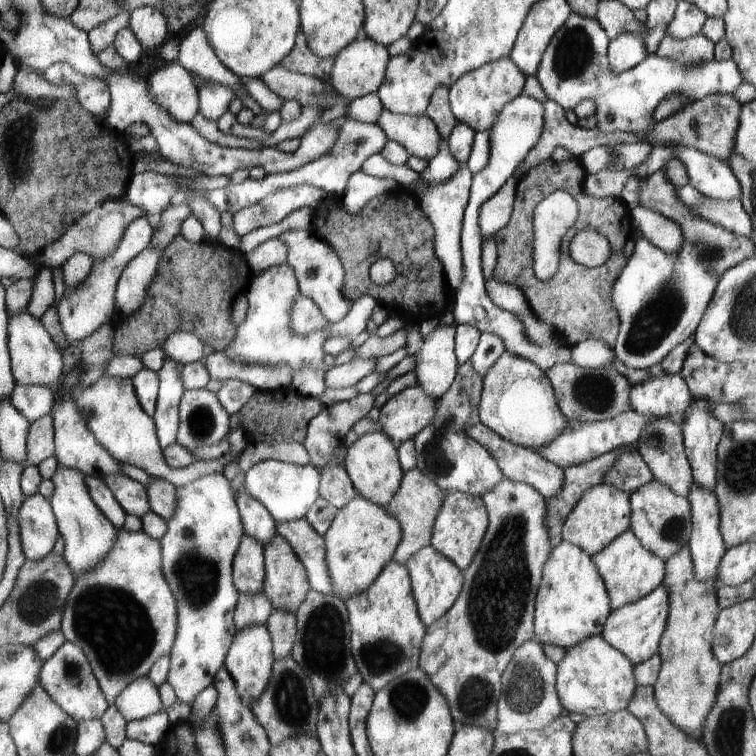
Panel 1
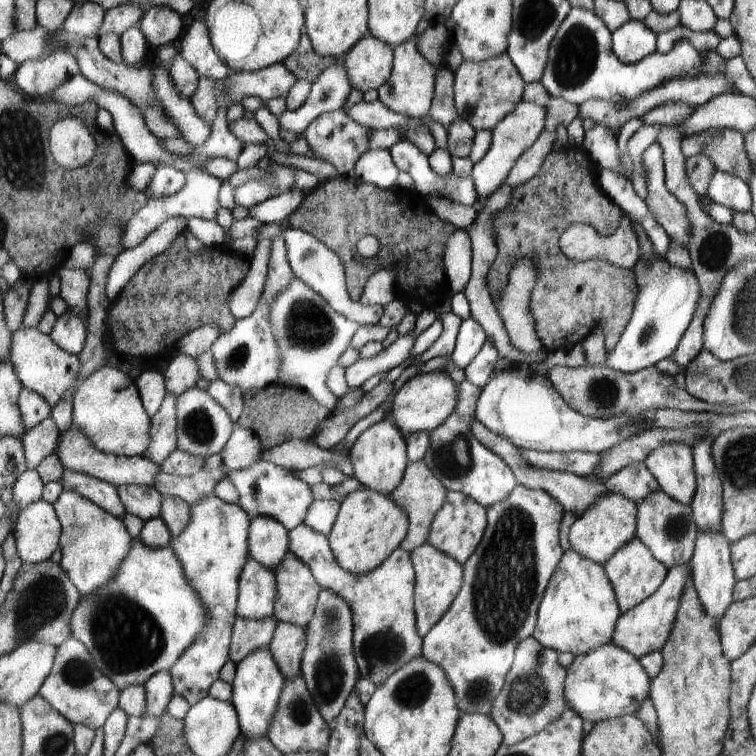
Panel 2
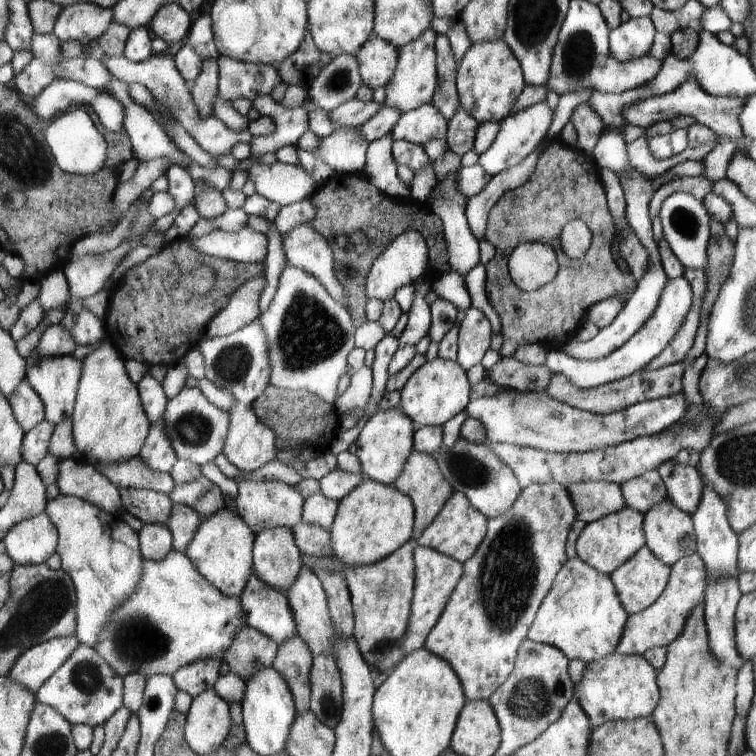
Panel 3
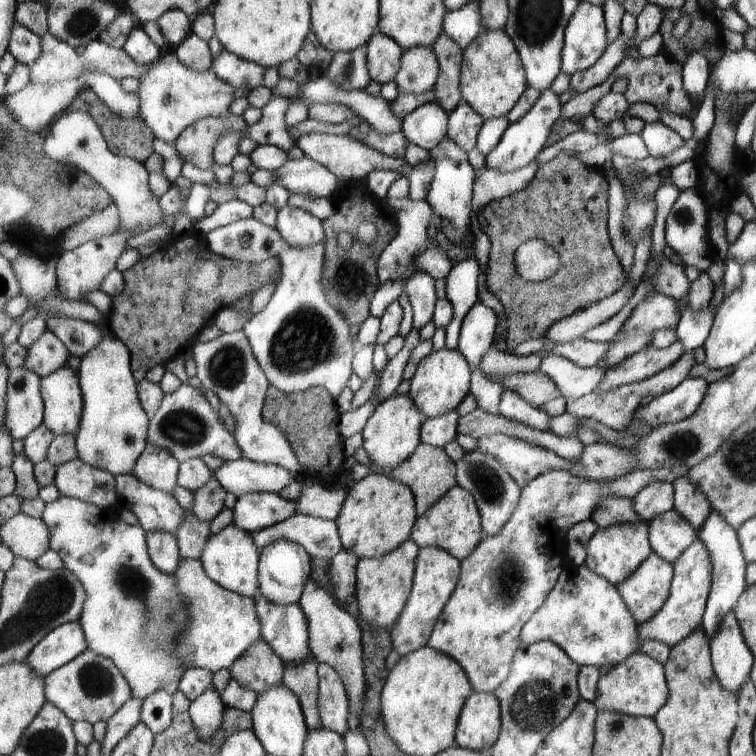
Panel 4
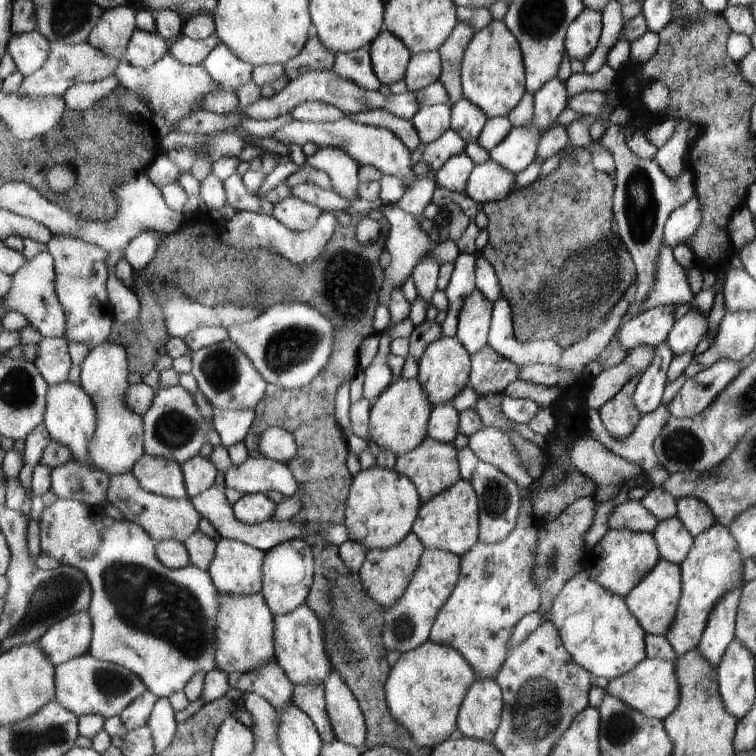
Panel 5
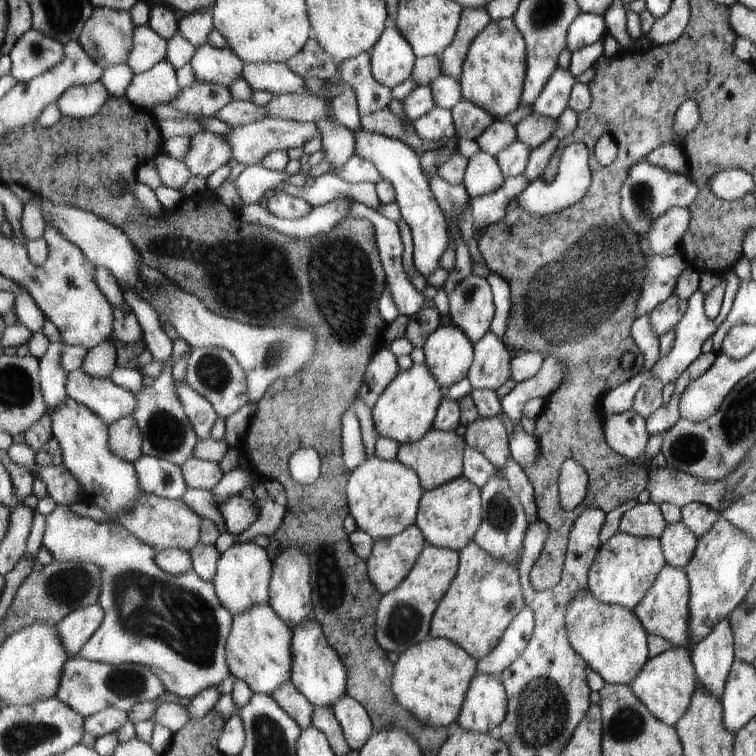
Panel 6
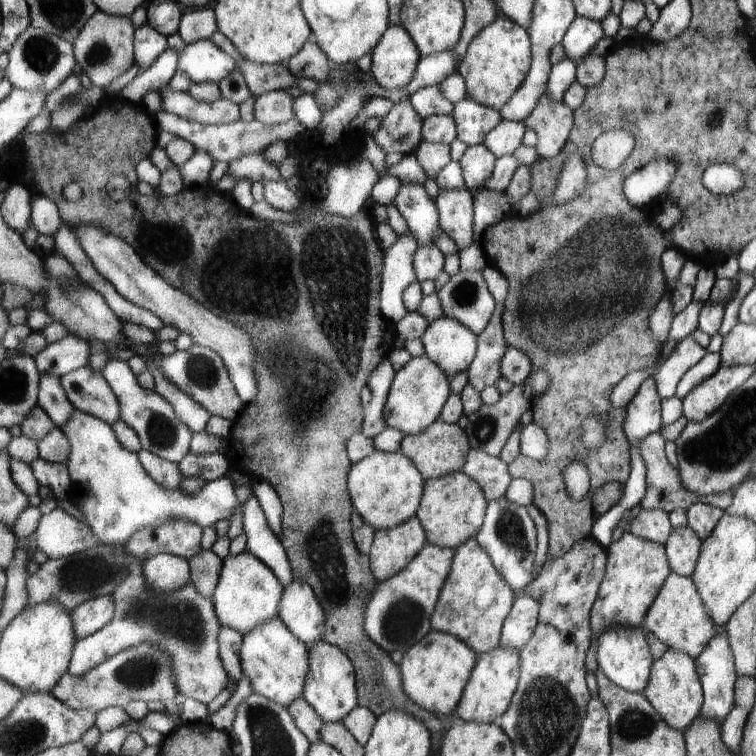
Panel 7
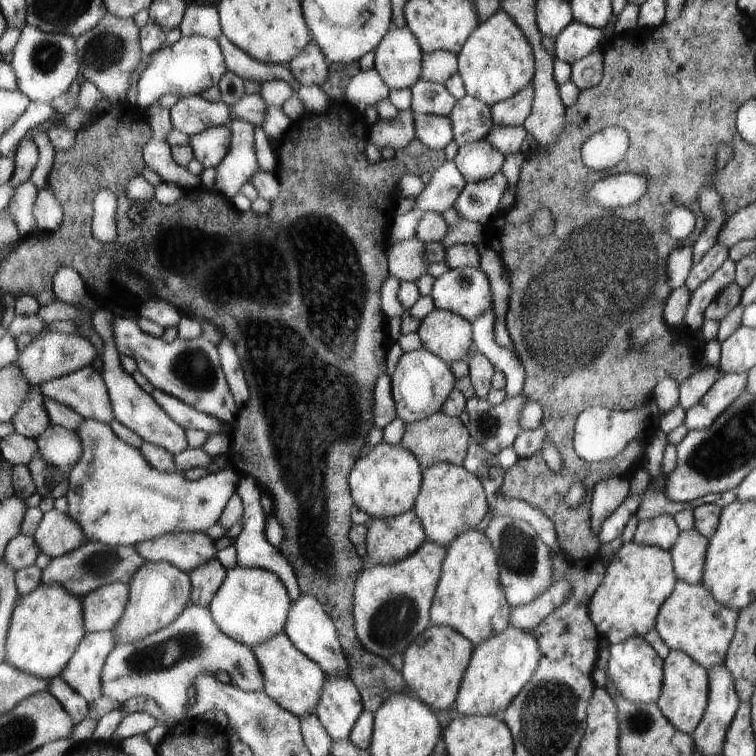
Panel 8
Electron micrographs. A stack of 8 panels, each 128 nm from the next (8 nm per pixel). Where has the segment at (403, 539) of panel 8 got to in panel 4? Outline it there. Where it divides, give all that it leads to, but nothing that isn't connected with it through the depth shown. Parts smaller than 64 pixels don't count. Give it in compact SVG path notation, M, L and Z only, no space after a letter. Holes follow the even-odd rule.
M411 537L397 550L381 556L381 558L359 561L356 584L359 614L361 614L363 622L373 626L373 630L391 632L400 621L401 615L408 605L409 597L412 596L416 578L416 560L420 556L421 549Z

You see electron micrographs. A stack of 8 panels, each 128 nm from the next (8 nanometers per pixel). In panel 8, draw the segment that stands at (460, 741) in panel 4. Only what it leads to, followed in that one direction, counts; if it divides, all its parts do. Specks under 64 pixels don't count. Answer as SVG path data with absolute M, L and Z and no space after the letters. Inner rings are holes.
M508 628L474 647L473 658L457 697L456 710L465 716L500 716L531 681L541 662L537 637L521 628Z

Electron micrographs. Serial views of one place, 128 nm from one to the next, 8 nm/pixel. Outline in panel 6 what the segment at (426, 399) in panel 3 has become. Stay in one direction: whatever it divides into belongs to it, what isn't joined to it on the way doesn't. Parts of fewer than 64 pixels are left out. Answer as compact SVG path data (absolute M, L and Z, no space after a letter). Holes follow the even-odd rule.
M440 326L425 342L425 366L446 390L465 380L473 366L475 346L461 327Z

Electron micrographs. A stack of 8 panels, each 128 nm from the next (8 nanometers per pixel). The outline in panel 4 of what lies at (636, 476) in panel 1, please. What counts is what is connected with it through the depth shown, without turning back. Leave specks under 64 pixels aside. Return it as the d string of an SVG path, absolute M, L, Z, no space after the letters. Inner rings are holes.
M657 480L647 484L631 498L631 504L644 521L649 521L657 514L669 512L673 508L671 483Z

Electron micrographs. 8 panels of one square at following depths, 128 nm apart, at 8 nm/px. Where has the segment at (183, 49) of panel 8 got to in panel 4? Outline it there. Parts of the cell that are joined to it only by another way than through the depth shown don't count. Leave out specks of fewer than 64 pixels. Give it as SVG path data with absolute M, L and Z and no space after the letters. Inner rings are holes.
M225 49L219 58L213 60L212 69L221 80L228 82L233 88L255 90L265 86L267 67L245 60Z

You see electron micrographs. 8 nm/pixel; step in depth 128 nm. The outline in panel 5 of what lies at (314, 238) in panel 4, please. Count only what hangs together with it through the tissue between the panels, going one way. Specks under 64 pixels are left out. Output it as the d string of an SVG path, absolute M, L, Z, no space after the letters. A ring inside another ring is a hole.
M285 197L279 204L274 205L273 215L289 230L307 232L313 230L323 211L315 205L300 198Z

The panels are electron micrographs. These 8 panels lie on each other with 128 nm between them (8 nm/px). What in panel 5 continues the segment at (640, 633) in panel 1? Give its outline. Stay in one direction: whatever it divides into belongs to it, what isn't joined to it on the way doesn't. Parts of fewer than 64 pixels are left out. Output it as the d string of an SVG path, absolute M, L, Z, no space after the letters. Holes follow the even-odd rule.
M720 524L711 525L693 539L687 556L678 564L681 594L673 614L673 622L669 624L669 630L665 630L663 634L663 638L669 642L676 656L681 656L697 646L715 601L719 600L725 592L735 590L741 586L741 582L745 582L739 554L737 542L729 534L729 529Z

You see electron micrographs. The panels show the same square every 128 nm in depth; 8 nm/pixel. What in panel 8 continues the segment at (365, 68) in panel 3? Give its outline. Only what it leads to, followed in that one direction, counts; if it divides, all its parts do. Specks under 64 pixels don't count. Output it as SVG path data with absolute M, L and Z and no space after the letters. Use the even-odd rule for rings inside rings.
M393 26L374 52L375 70L392 91L410 89L420 81L425 52L408 26Z

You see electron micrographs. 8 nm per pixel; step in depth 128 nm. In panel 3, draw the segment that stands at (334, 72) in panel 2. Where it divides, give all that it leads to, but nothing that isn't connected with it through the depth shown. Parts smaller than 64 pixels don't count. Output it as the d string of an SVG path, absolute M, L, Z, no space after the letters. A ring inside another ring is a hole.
M356 55L336 56L313 82L311 102L321 110L333 112L353 100L362 83ZM257 96L253 101L254 115L267 116L274 124L273 133L255 137L249 144L252 149L251 160L257 163L264 154L275 152L282 146L296 146L297 140L310 130L307 106L287 108L273 100L272 96ZM271 137L271 142L267 142Z

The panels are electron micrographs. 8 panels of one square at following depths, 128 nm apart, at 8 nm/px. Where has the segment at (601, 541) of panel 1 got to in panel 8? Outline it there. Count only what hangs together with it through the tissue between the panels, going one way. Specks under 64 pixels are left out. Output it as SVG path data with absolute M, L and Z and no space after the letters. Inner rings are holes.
M625 542L606 561L604 580L588 602L588 614L608 644L619 644L631 636L643 637L653 630L661 602L671 594L675 580L667 550L637 542Z

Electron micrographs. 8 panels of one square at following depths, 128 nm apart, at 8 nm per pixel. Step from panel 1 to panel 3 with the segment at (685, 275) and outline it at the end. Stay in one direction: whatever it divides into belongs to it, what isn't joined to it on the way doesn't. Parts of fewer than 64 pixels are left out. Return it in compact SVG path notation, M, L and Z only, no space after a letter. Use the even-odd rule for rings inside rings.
M683 275L671 280L666 279L665 286L661 288L657 306L645 318L645 324L641 324L641 328L637 328L637 332L633 332L629 340L625 340L625 344L621 344L609 356L599 360L581 361L569 357L560 349L552 348L546 362L547 368L552 374L563 374L569 382L573 382L573 386L582 387L583 390L631 376L644 369L677 334L677 330L685 320L685 315L691 308L691 297L691 288Z

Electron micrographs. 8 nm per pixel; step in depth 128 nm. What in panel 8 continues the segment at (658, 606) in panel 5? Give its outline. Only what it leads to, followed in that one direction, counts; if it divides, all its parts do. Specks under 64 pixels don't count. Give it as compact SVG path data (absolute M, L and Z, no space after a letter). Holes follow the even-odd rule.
M675 580L671 594L659 606L653 630L667 645L670 651L687 654L701 668L709 670L724 664L727 646L733 638L738 610L729 610L717 604L713 597L700 584L689 584Z

